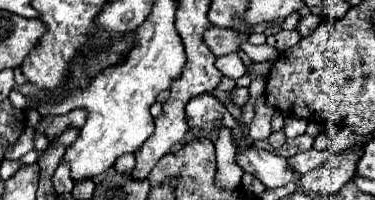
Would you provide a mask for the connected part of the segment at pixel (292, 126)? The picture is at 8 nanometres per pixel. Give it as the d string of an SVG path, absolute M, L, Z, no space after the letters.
M288 116L285 118L284 133L288 139L294 139L306 132L307 121Z

